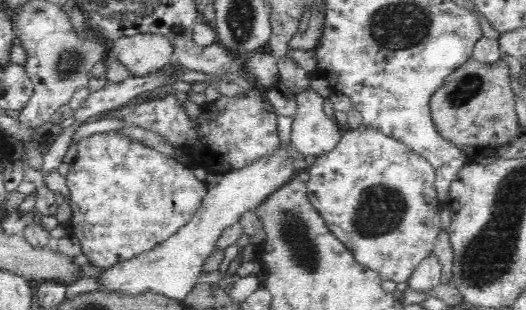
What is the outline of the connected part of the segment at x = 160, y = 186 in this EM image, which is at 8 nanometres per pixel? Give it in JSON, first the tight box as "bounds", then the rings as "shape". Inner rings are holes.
{"bounds":[65,131,208,270],"shape":[[[120,131],[94,133],[77,142],[77,155],[69,166],[67,186],[73,217],[65,227],[66,233],[80,241],[82,254],[88,257],[90,264],[102,270],[150,252],[169,240],[198,212],[208,190],[204,181],[194,175],[194,169],[182,166],[176,159]]]}

